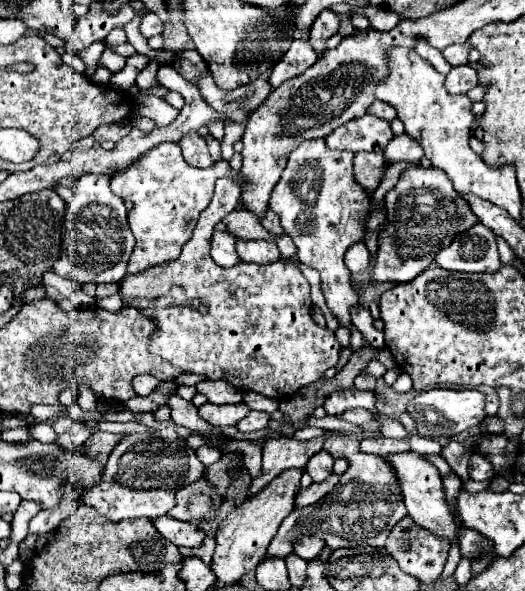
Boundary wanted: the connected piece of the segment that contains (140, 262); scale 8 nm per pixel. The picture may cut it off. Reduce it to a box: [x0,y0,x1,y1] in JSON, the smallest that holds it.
[112,144,240,276]

